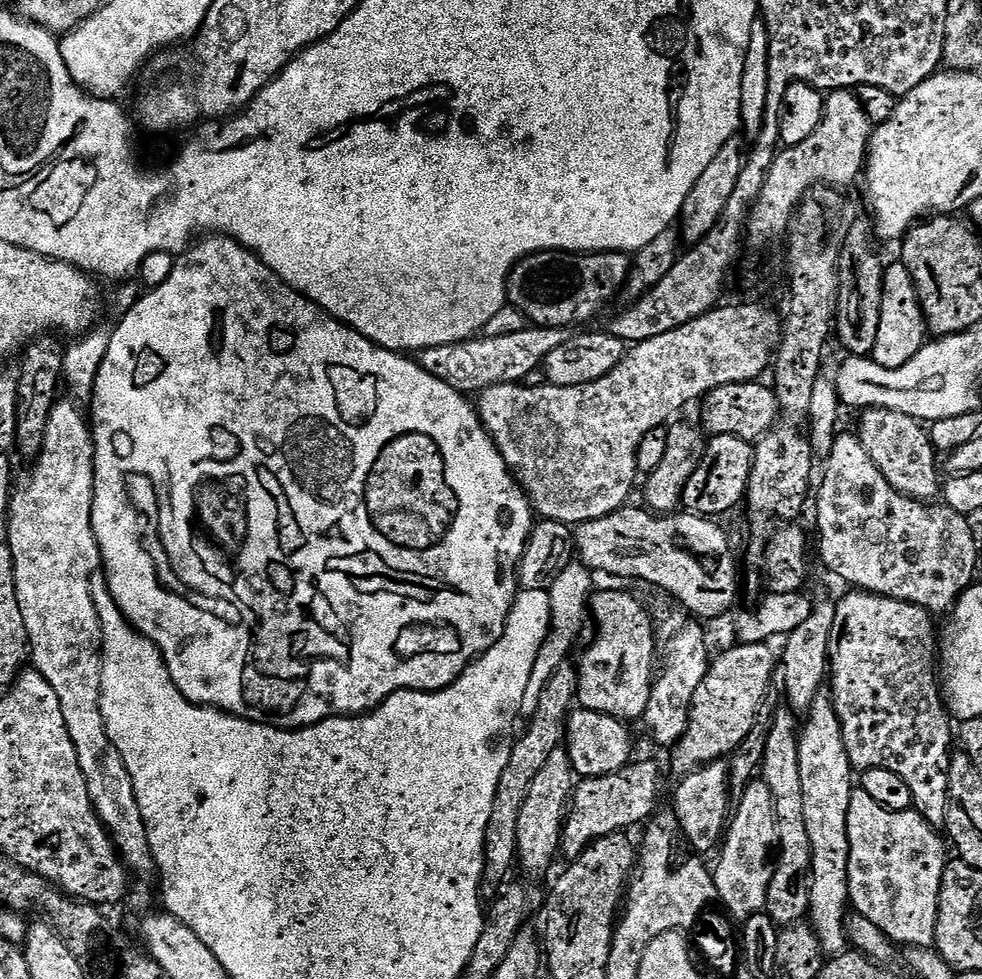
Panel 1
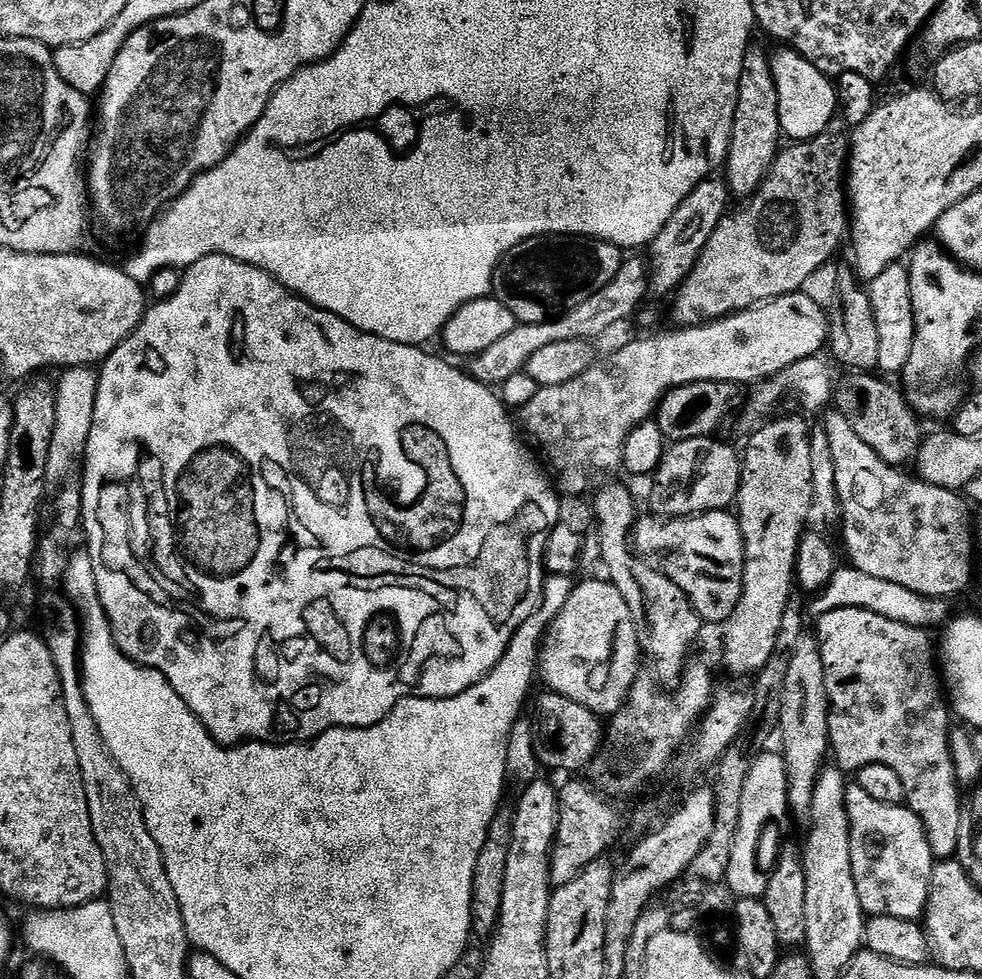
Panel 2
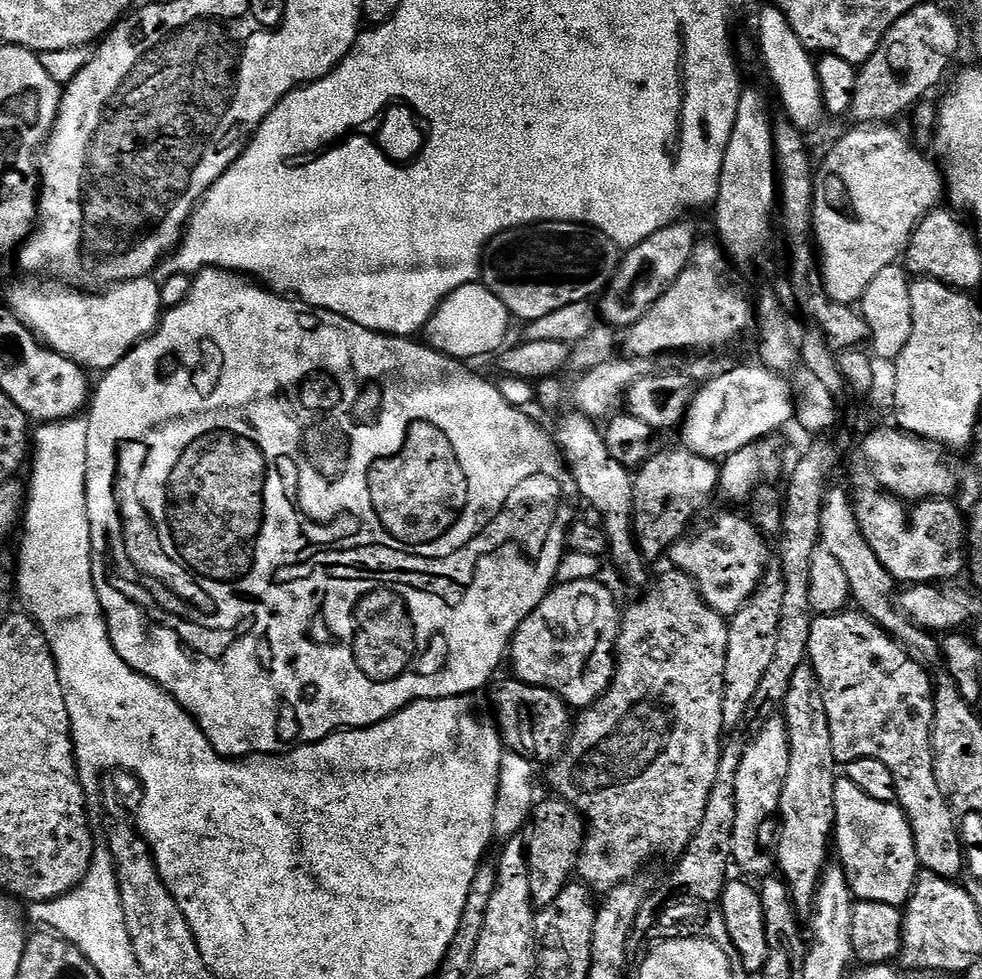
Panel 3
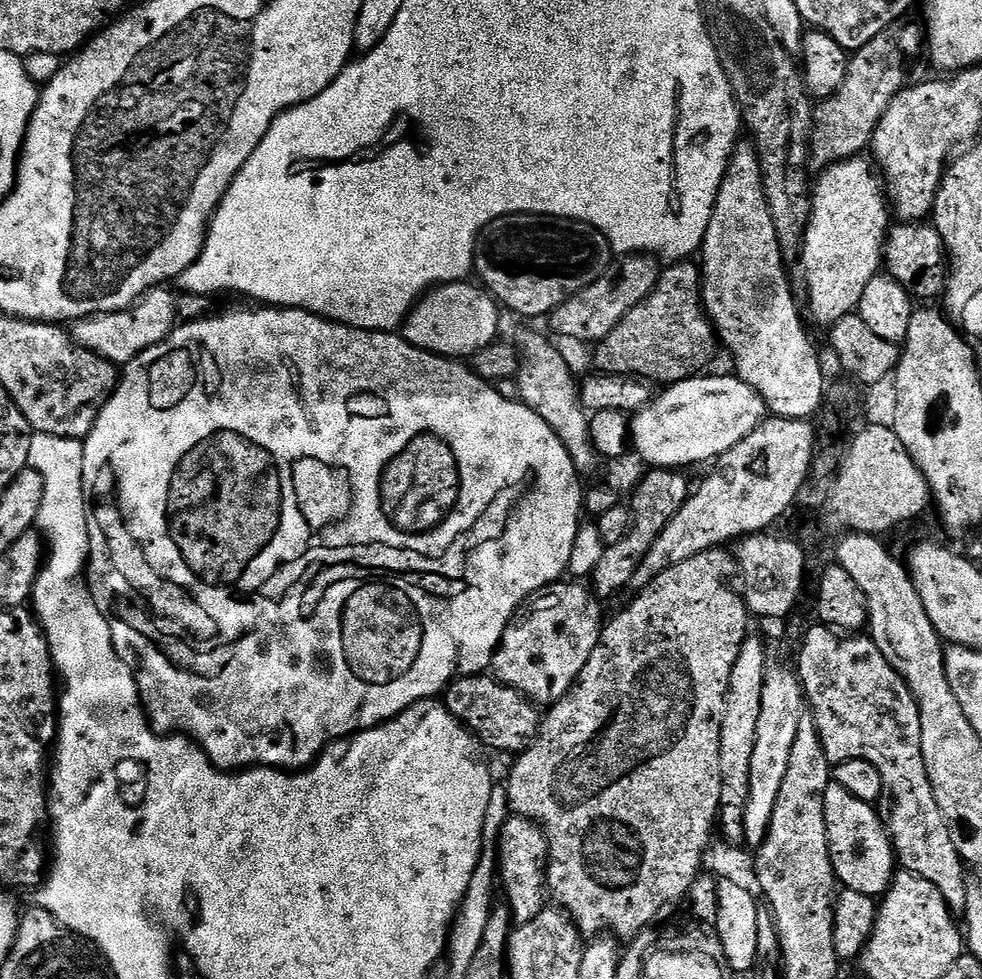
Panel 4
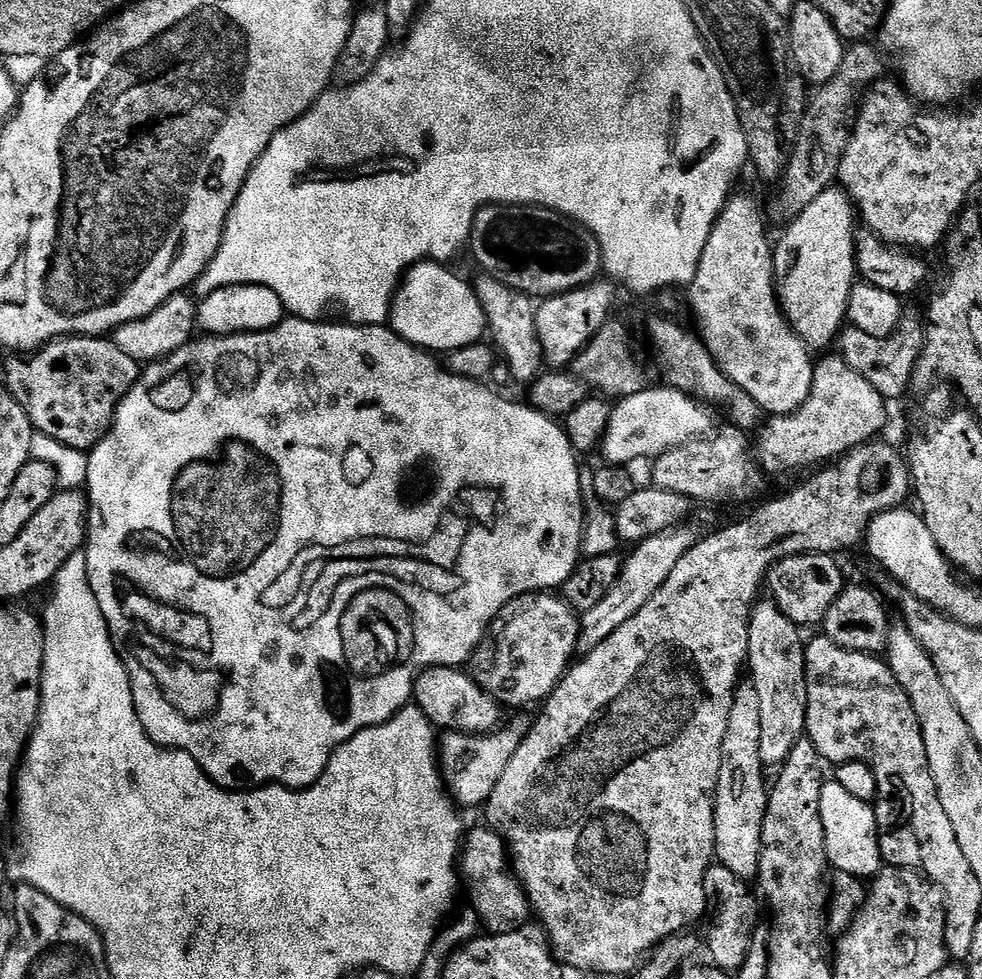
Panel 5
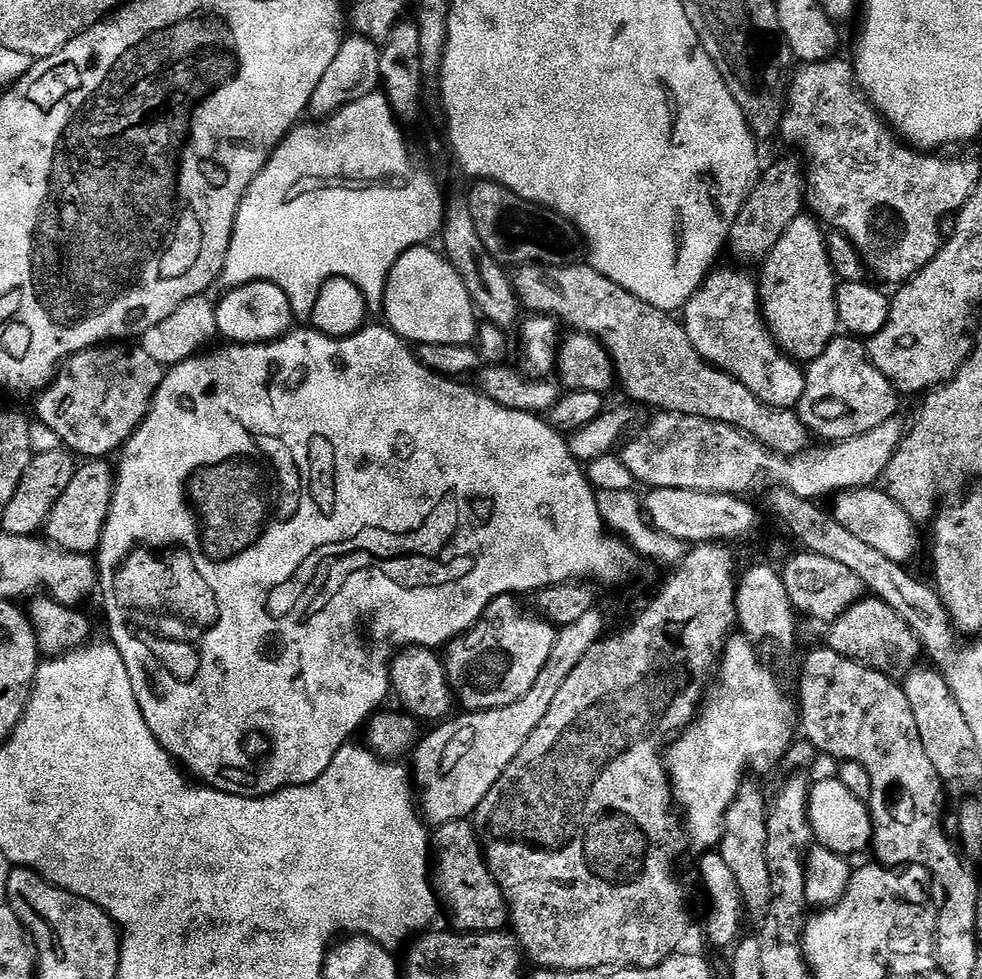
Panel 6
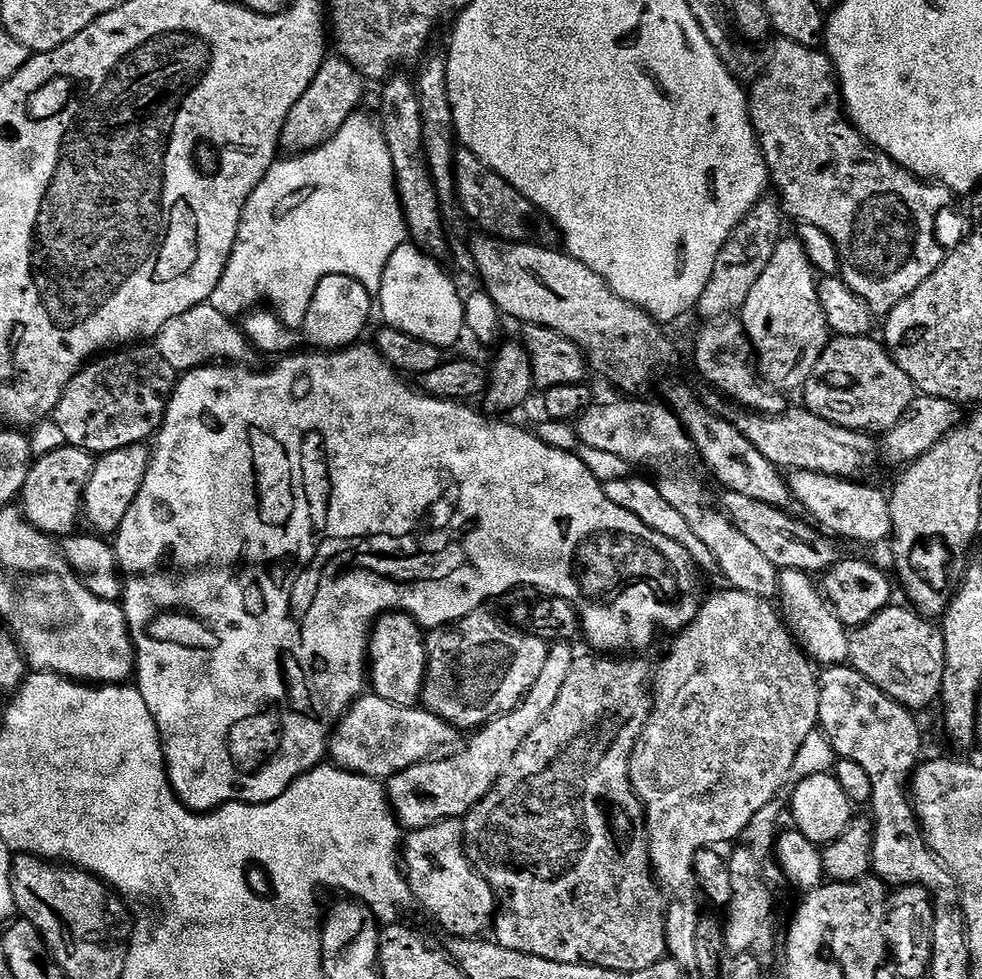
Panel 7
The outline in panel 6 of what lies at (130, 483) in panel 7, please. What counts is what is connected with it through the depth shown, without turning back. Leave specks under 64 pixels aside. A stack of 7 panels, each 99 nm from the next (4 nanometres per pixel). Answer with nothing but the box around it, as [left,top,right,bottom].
[46,458,116,554]

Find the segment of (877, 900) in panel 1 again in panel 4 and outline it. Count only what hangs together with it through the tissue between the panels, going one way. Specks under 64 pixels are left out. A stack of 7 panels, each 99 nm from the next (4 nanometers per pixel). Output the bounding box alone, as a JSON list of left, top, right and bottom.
[824,782,898,898]

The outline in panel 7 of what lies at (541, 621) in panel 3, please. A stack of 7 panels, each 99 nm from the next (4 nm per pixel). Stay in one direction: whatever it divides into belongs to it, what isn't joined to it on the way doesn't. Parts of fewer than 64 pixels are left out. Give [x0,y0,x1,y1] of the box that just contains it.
[422,607,549,730]

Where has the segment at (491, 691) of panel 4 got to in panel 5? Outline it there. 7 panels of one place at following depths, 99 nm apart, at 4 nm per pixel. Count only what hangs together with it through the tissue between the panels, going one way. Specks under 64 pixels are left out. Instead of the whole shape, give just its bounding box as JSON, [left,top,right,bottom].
[414,668,502,734]

